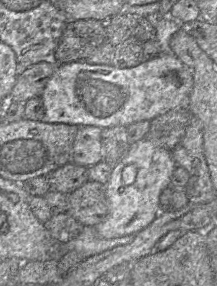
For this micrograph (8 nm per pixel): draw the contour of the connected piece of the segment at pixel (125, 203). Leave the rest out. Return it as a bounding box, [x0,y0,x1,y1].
[95,138,176,239]

